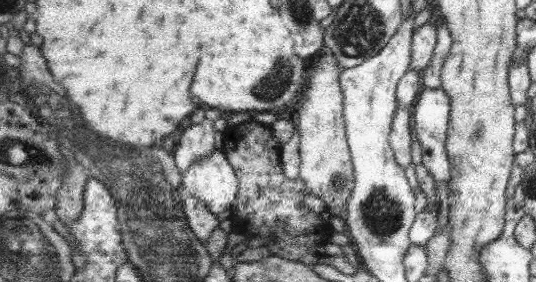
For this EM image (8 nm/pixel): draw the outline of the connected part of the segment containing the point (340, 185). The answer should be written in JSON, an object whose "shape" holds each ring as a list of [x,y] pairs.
{"shape":[[[325,46],[317,52],[316,64],[308,68],[307,88],[304,90],[306,100],[298,109],[298,120],[296,120],[296,128],[299,133],[299,155],[300,179],[305,181],[305,187],[309,189],[310,195],[317,196],[324,201],[324,210],[330,214],[330,218],[334,220],[334,215],[345,208],[346,202],[352,194],[354,186],[353,178],[353,162],[349,154],[348,138],[345,136],[344,126],[344,98],[341,94],[341,84],[338,76],[341,74],[341,67],[330,49]]]}

